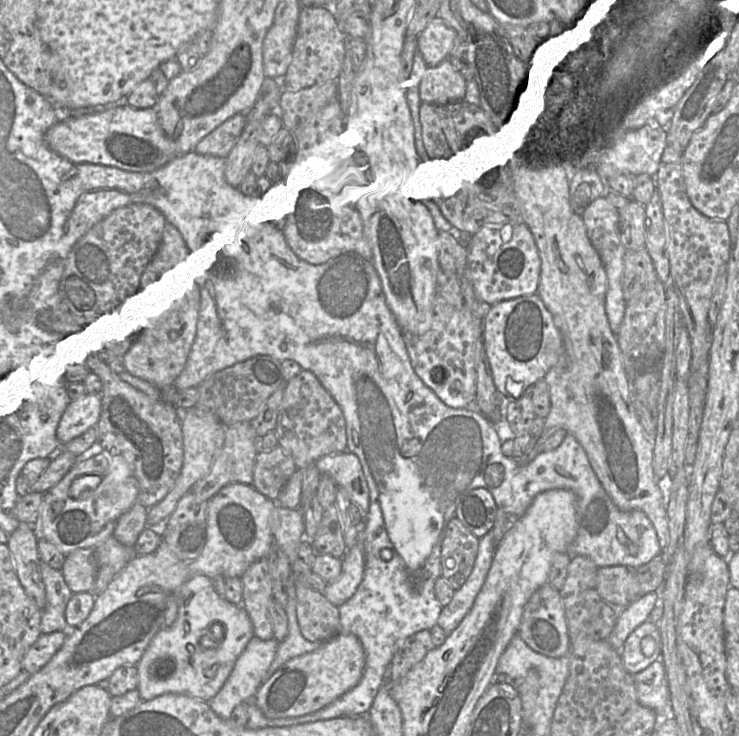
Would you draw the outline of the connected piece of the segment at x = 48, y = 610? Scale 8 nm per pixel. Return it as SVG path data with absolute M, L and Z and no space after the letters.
M41 562L42 578L46 591L46 604L42 609L41 633L68 630L65 610L73 592L67 585L62 570Z

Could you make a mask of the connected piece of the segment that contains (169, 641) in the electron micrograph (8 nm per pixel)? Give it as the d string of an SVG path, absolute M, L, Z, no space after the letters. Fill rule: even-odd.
M193 574L177 592L178 614L169 628L161 628L150 641L141 659L136 664L138 687L142 700L152 700L165 693L181 693L209 702L222 688L233 670L237 658L254 637L253 624L242 605L233 604L217 594L212 579L204 574ZM220 622L224 627L221 643L214 648L205 649L200 645L200 638L209 634L209 627Z

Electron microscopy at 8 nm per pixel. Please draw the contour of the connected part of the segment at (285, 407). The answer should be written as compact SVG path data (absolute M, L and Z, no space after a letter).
M310 370L300 372L284 382L283 398L275 429L278 446L293 459L297 469L304 469L319 458L346 451L346 422L332 396Z

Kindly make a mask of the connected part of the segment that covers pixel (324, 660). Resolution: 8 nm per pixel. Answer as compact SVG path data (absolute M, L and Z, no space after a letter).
M338 633L311 653L295 657L281 666L258 688L254 701L268 718L307 715L320 710L355 687L366 663L362 643L353 634Z

